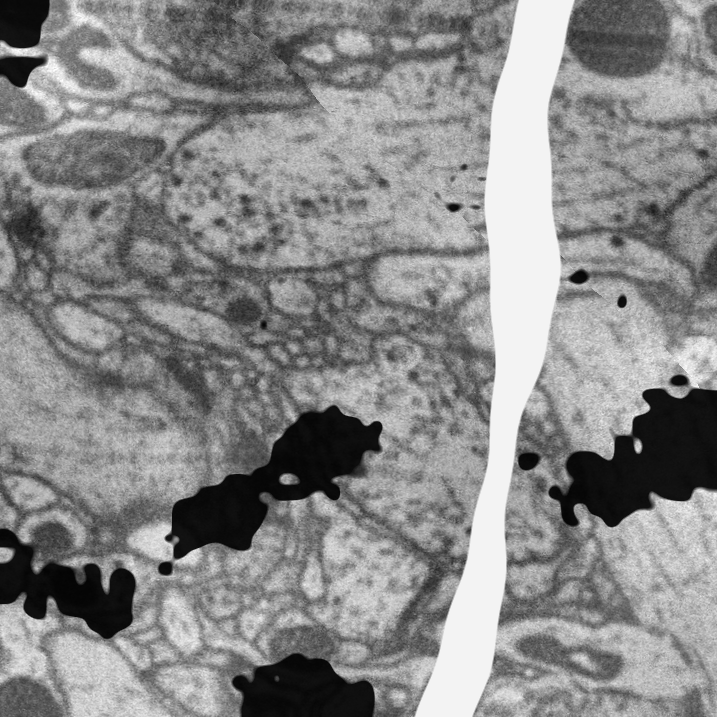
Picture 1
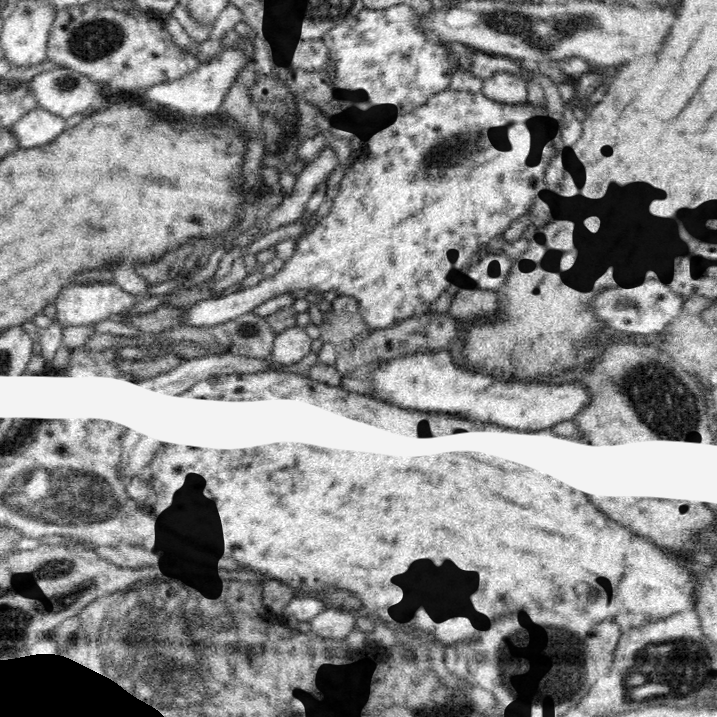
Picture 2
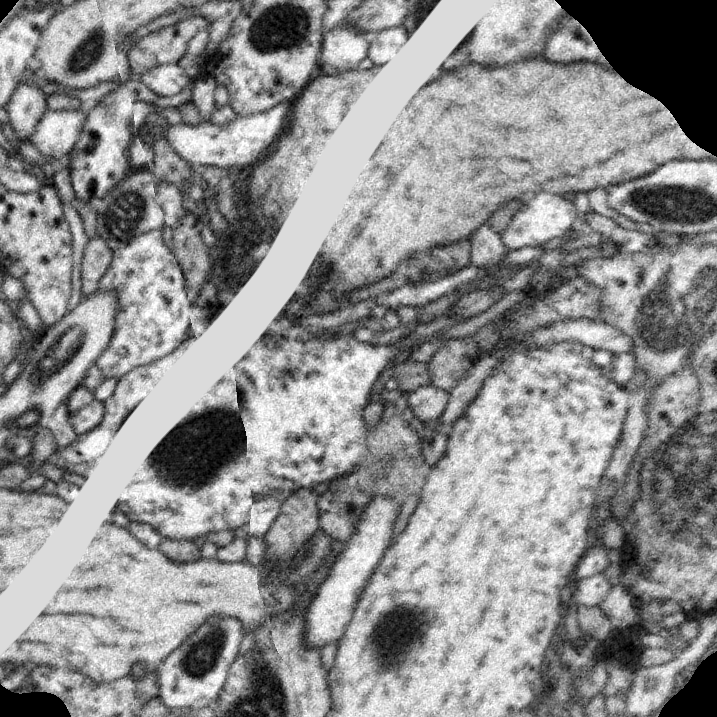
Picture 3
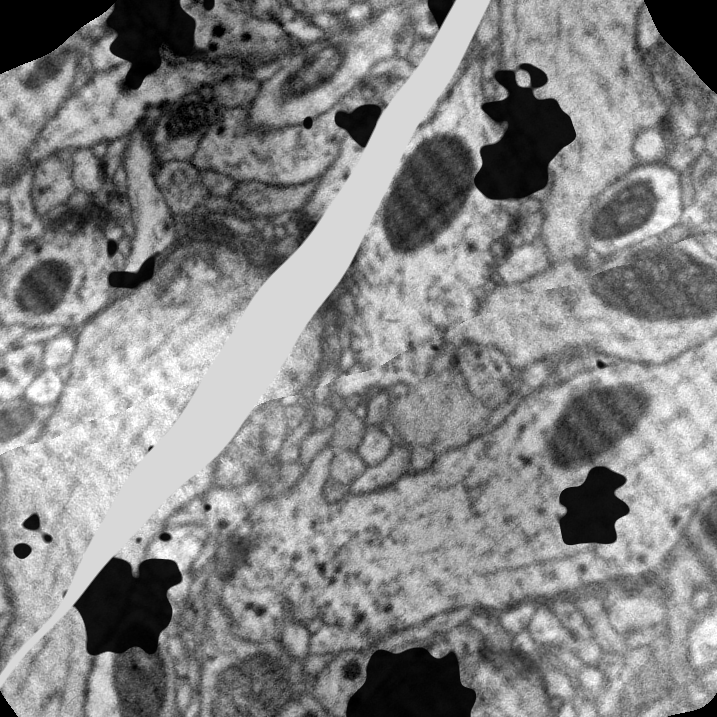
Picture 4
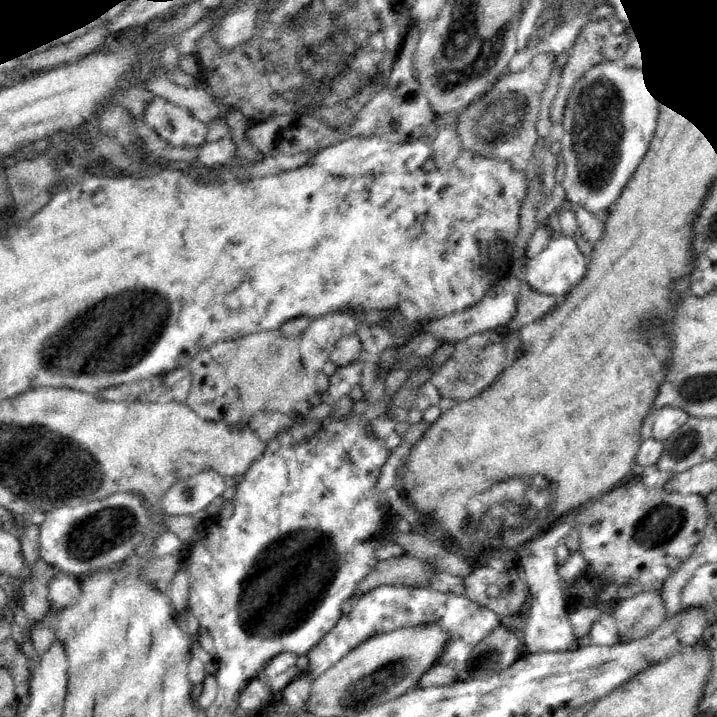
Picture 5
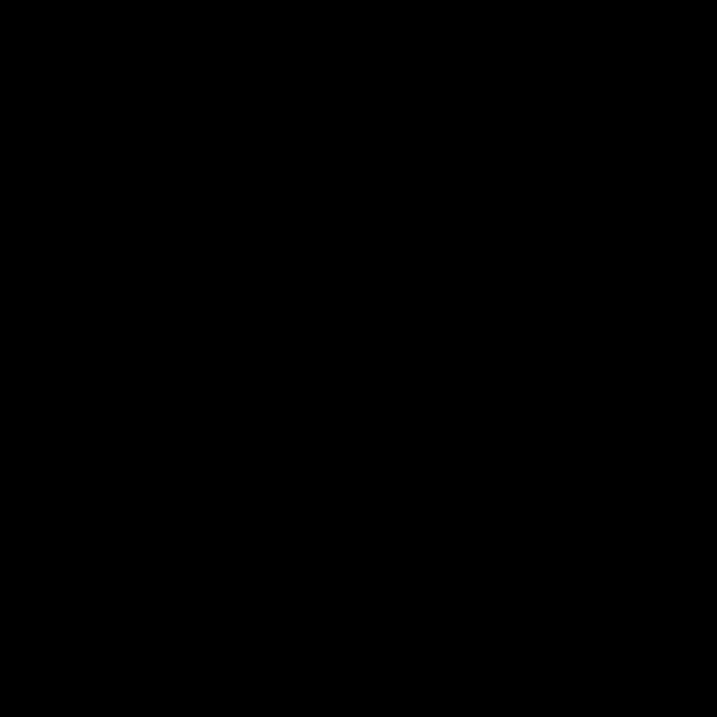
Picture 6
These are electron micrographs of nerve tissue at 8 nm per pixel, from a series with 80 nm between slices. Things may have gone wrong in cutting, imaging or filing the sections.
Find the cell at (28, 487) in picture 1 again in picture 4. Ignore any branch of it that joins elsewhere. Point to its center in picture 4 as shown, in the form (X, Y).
(44, 391)

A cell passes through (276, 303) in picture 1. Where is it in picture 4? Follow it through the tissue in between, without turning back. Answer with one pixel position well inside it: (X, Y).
(376, 447)

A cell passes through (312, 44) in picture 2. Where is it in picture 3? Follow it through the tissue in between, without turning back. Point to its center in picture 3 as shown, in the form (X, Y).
(167, 200)

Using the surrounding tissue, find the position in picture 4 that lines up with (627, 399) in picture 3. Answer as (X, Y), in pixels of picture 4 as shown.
(348, 640)

